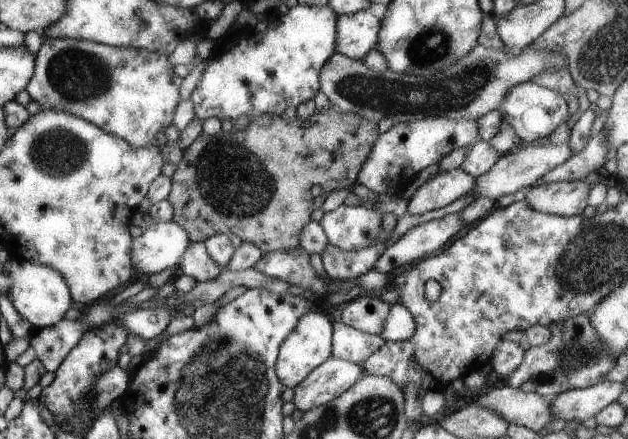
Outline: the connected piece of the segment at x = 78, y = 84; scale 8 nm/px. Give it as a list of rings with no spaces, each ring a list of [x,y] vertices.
[[[71,39],[44,40],[35,57],[35,72],[27,86],[41,109],[65,111],[98,126],[103,132],[126,140],[134,147],[160,147],[156,135],[163,127],[173,124],[173,115],[180,102],[179,89],[183,79],[168,64],[166,52],[119,48]]]

